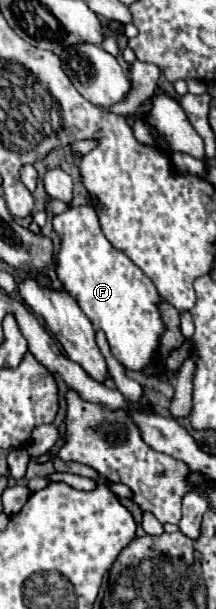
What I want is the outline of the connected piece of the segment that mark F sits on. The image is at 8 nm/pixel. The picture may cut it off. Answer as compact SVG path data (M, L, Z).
M75 207L55 215L53 229L61 237L55 271L63 289L77 299L93 327L107 335L111 353L123 367L155 375L159 371L157 347L163 321L157 307L159 293L153 281L123 251L111 247L99 227L99 217L93 207Z

